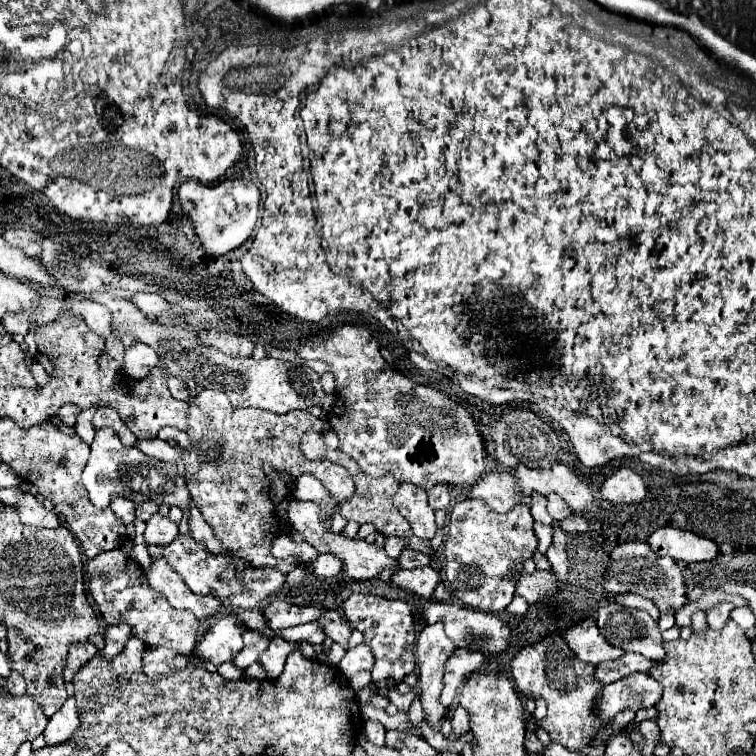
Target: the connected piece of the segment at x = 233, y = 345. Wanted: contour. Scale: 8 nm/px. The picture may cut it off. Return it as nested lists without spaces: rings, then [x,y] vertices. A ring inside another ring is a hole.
[[[205,328],[197,332],[197,338],[205,342],[207,346],[213,346],[229,356],[251,356],[253,352],[253,342],[247,338],[235,334],[235,332],[225,332],[225,330],[215,330],[215,328]]]

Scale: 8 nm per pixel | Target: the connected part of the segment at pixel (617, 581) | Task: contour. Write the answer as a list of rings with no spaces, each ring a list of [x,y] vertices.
[[[625,542],[611,552],[611,564],[605,574],[605,590],[609,594],[635,592],[647,600],[653,600],[659,612],[677,612],[687,604],[687,588],[683,574],[673,558],[659,558],[645,546],[645,542]]]

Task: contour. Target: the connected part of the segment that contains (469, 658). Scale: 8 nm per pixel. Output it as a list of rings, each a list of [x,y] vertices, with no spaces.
[[[459,648],[451,654],[451,658],[447,660],[445,664],[445,686],[443,686],[443,692],[439,696],[439,702],[445,706],[445,708],[451,708],[451,704],[455,702],[455,692],[461,688],[461,684],[465,682],[465,678],[469,674],[475,674],[481,666],[487,664],[487,658],[489,654],[481,654],[481,650],[465,650],[465,648]]]

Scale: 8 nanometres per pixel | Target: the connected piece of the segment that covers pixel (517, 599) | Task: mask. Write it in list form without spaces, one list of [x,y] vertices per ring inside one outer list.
[[[513,596],[511,604],[505,608],[505,612],[509,612],[509,614],[525,614],[527,608],[529,608],[529,604],[525,602],[525,598],[521,598],[521,596]]]

